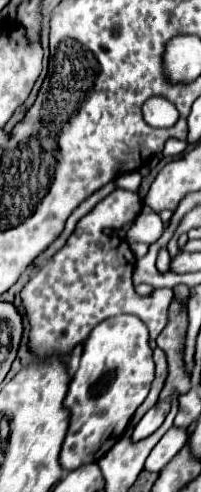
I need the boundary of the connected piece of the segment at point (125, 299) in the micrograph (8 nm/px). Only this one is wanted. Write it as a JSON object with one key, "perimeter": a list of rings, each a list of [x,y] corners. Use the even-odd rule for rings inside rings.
{"perimeter":[[[121,188],[111,192],[87,216],[79,220],[67,244],[27,282],[21,292],[21,310],[31,324],[29,346],[39,358],[71,352],[75,344],[87,340],[87,336],[99,322],[117,314],[139,316],[147,324],[151,340],[155,340],[167,326],[169,306],[155,306],[155,292],[141,296],[133,288],[131,276],[135,260],[129,243],[124,238],[103,234],[103,228],[131,226],[141,210],[143,198],[139,196],[139,192]]]}

